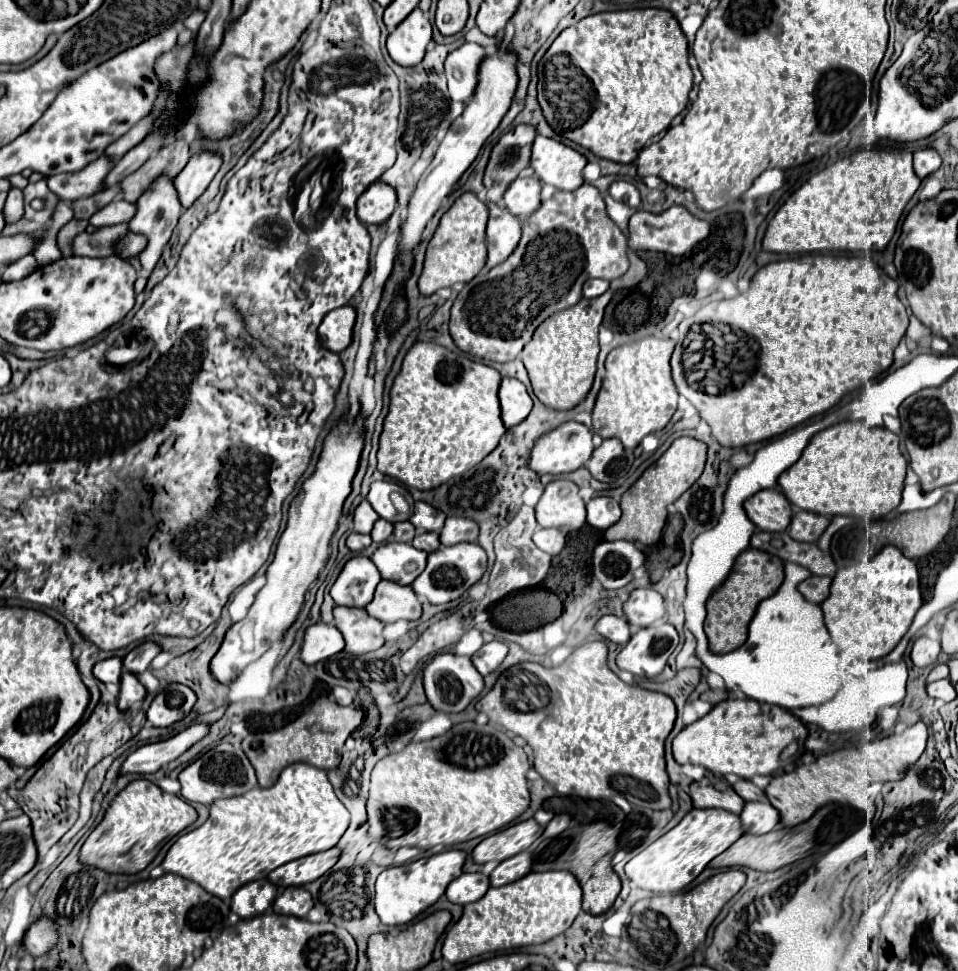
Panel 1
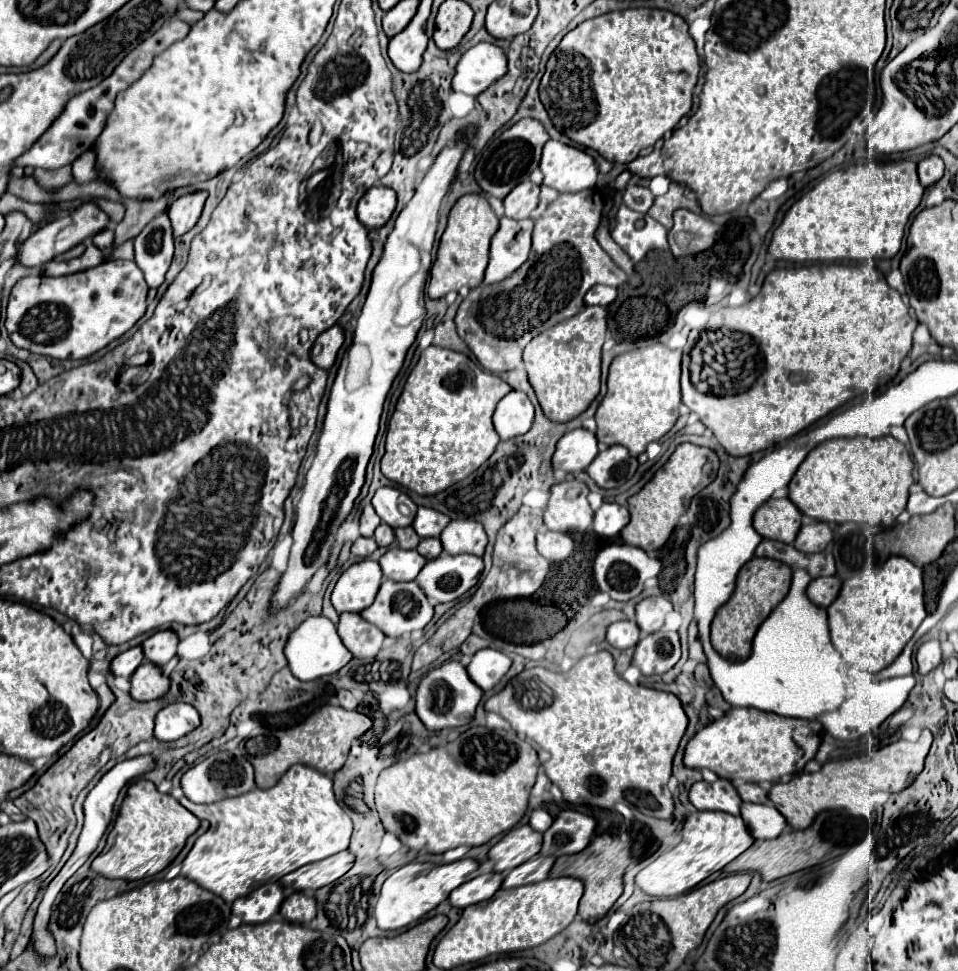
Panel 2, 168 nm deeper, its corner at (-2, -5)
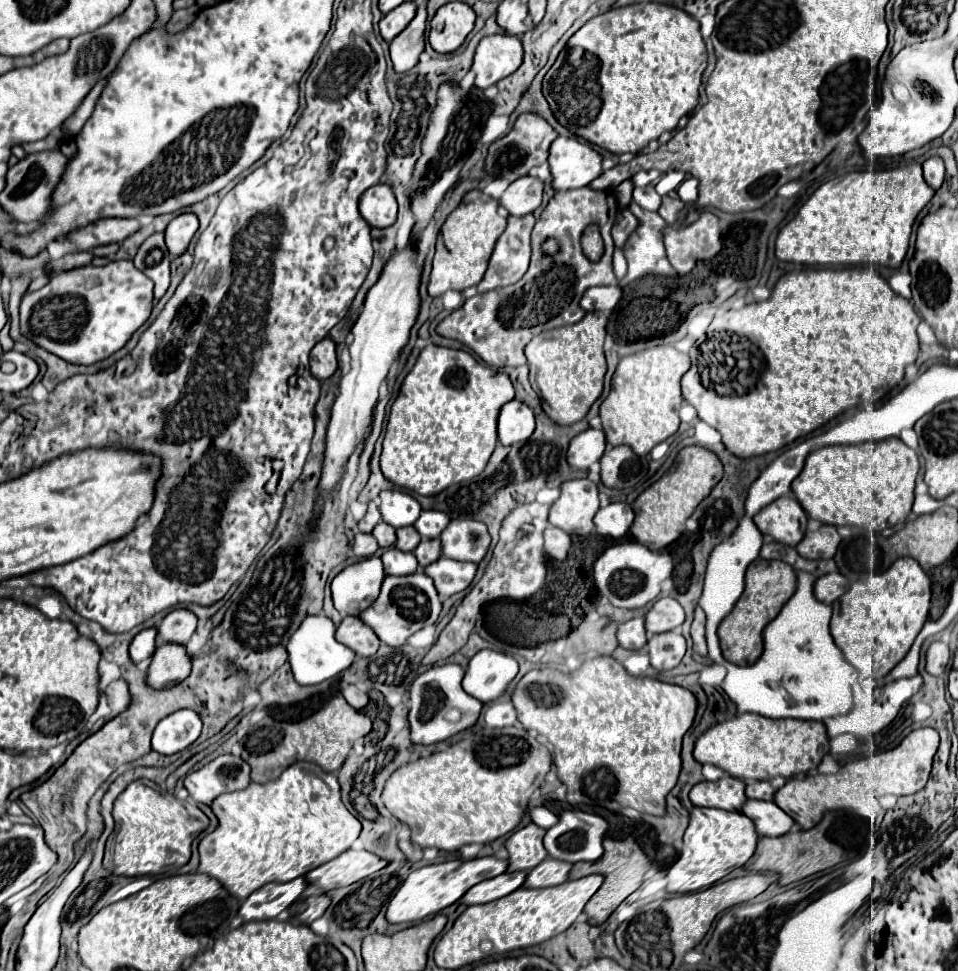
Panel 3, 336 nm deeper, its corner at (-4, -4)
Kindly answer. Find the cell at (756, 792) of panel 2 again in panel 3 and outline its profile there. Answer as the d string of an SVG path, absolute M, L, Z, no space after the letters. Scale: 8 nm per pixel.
M753 782L747 786L747 798L755 800L773 800L775 788L769 782Z

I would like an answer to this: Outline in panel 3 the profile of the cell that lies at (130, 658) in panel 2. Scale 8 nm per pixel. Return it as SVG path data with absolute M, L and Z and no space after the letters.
M145 628L133 638L129 654L135 664L139 664L141 660L149 658L155 652L155 636L157 636L157 628Z

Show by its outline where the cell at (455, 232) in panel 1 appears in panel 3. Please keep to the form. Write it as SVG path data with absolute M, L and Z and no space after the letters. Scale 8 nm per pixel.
M471 190L463 196L463 202L449 214L441 232L437 236L437 248L433 258L433 270L429 278L429 296L441 296L447 290L465 290L469 286L477 286L487 270L489 256L493 254L493 246L497 238L507 228L507 218L497 214L499 202L495 198L485 196L481 190Z

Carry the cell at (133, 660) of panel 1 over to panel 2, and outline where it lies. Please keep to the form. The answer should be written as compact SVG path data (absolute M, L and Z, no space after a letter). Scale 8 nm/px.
M157 631L153 633L149 639L143 641L143 655L145 661L163 667L171 657L175 657L175 649L177 649L177 635L173 631Z

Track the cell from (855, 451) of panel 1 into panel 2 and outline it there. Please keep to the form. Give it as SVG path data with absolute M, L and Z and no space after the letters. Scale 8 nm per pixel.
M887 435L881 439L867 439L867 437L845 437L845 439L829 439L819 443L797 473L793 475L789 483L789 499L795 503L795 507L817 521L825 523L847 523L847 521L857 521L863 525L891 525L897 515L905 509L907 505L907 495L909 487L914 483L912 470L914 463L909 459L907 447L897 441L895 437Z

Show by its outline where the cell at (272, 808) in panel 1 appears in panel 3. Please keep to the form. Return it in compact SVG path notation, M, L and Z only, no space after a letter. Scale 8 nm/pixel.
M295 762L273 782L251 782L245 790L221 794L211 808L219 820L219 826L199 844L199 872L217 878L239 900L245 900L251 892L259 890L267 882L289 882L305 876L309 870L349 850L361 834L361 822L341 802L337 776L321 770L313 762Z

